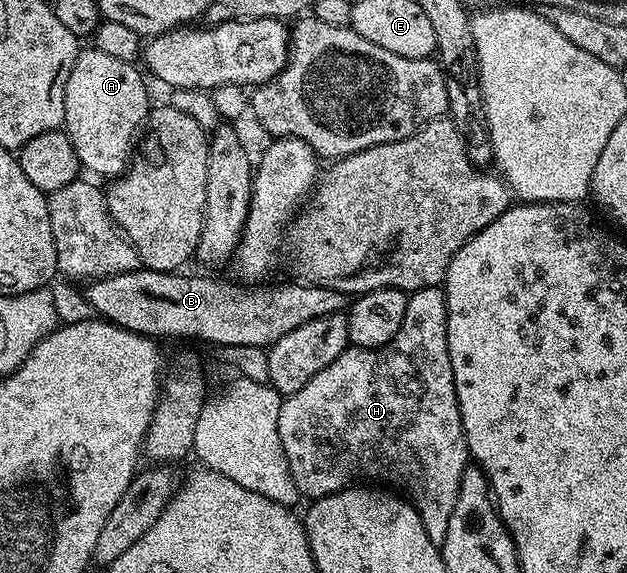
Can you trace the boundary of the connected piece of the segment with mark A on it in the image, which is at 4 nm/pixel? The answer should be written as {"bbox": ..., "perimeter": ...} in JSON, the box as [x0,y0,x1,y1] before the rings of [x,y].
{"bbox":[63,47,150,179],"perimeter":[[[94,47],[81,48],[74,59],[74,67],[70,71],[70,79],[66,79],[66,103],[64,104],[63,132],[68,134],[70,143],[74,143],[74,151],[78,155],[81,166],[88,169],[97,178],[108,177],[115,179],[127,170],[134,157],[138,145],[136,132],[140,124],[147,122],[150,117],[148,105],[148,85],[144,82],[145,74],[135,68],[133,62],[114,59]]]}

